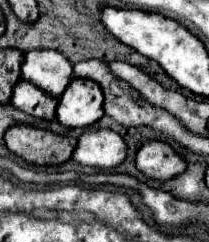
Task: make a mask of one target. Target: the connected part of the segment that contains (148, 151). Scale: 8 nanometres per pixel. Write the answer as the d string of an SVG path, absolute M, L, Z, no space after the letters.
M147 142L135 158L137 168L151 180L167 182L185 170L185 162L165 142Z

